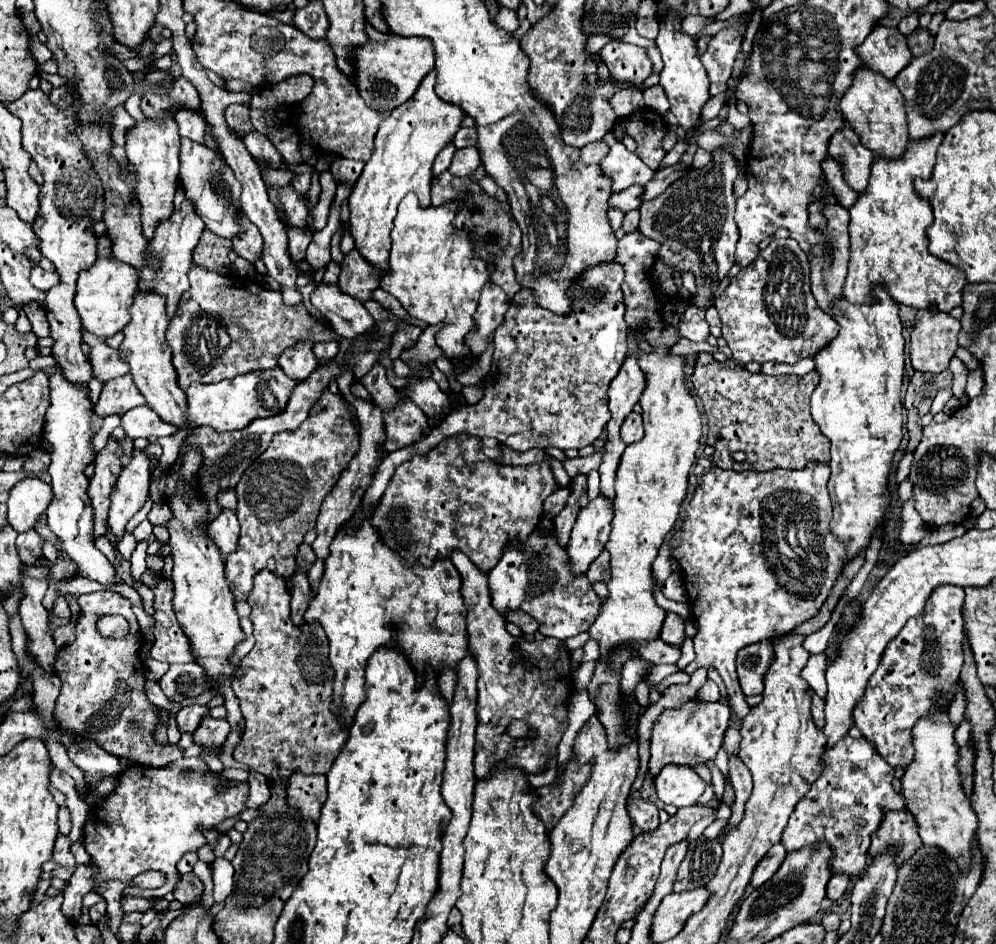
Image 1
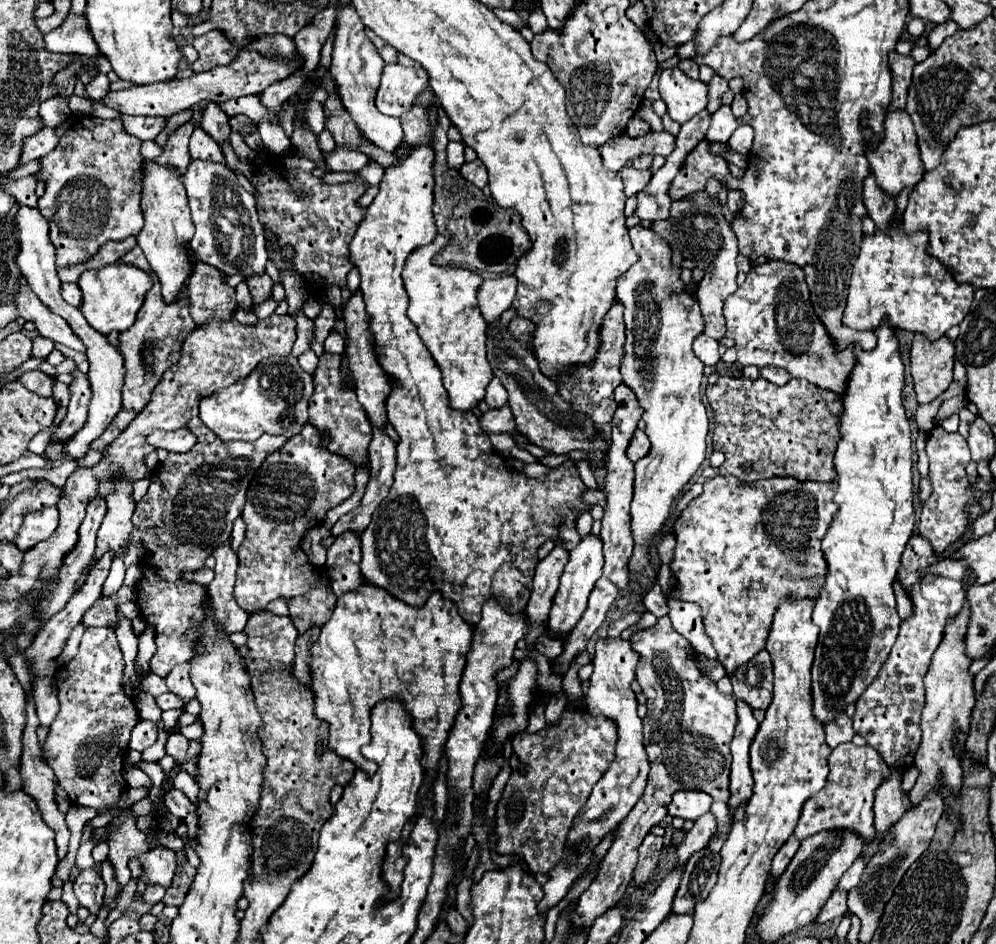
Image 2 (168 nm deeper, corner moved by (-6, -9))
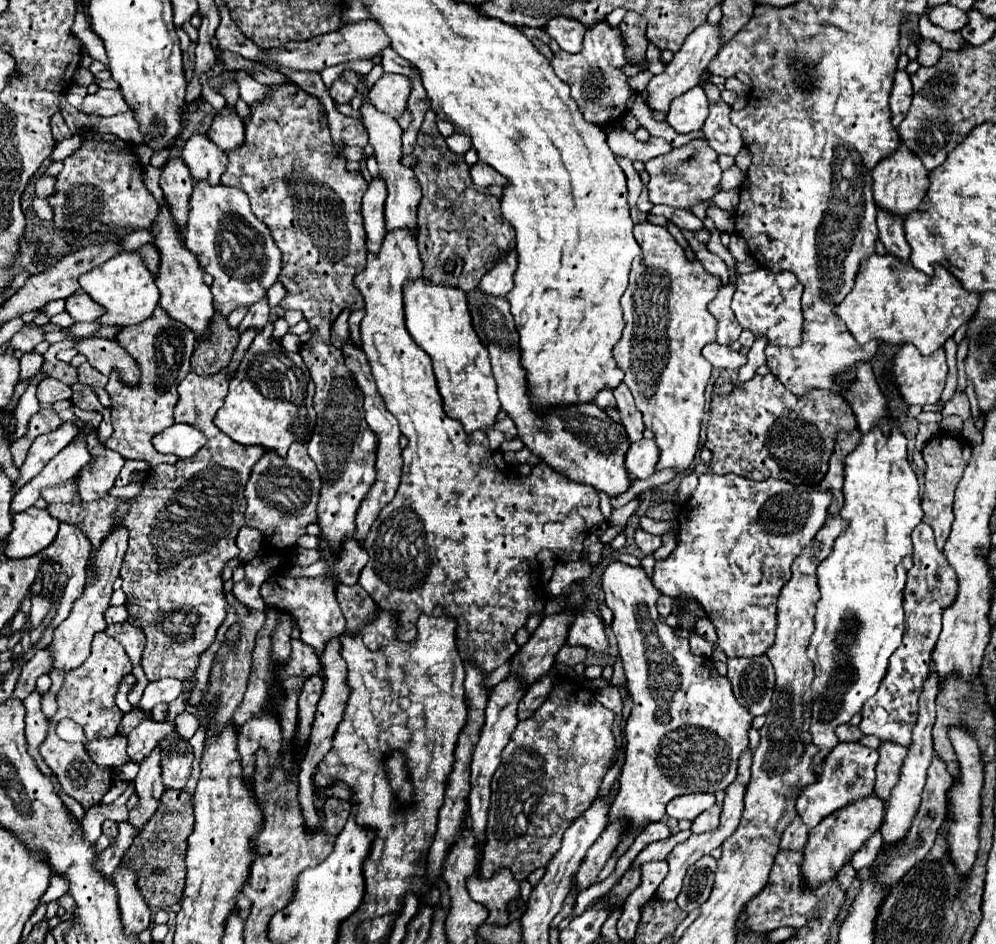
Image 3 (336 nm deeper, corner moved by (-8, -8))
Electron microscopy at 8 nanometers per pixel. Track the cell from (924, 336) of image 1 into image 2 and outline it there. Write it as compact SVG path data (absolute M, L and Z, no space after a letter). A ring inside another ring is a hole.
M915 334L911 344L911 380L919 404L929 404L941 396L953 380L955 346L947 336L935 342Z

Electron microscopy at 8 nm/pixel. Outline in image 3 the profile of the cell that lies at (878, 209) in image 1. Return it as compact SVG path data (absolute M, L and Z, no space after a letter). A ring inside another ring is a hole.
M891 253L869 255L861 261L851 293L841 301L835 313L859 343L881 339L887 343L913 343L921 355L937 351L947 337L965 325L977 311L979 293L967 291L945 269L939 267L931 279L911 263L903 263Z

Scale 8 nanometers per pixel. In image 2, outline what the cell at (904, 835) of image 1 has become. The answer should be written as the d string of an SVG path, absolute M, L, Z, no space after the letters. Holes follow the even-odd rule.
M891 766L889 778L885 778L875 792L875 804L873 804L875 830L881 834L887 834L889 828L911 808L907 792L901 790L901 776L903 770Z

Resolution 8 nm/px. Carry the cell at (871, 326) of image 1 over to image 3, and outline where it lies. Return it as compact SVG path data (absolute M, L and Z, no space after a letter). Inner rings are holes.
M889 417L889 425L891 431L887 435L879 427L873 427L869 433L861 435L859 445L845 457L845 503L841 509L841 519L847 523L847 529L835 539L829 557L817 567L821 599L817 601L815 633L807 649L807 657L815 665L815 677L811 683L811 741L819 747L817 765L839 743L835 737L837 725L847 723L855 713L861 711L863 703L877 693L879 683L887 673L889 657L901 645L901 635L905 631L901 603L905 577L913 567L911 533L921 523L923 511L919 481L907 459L907 437L903 435L897 419Z

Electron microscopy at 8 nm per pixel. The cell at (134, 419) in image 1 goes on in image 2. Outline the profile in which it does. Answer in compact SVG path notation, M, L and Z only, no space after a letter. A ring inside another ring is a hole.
M179 428L179 430L173 430L173 432L165 432L165 430L159 430L159 432L151 432L147 436L147 442L155 448L165 448L169 452L189 452L193 446L195 446L195 434L191 434L187 428Z

